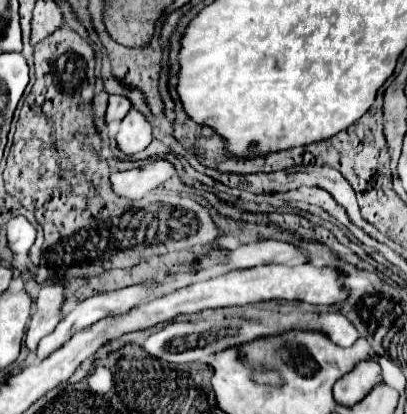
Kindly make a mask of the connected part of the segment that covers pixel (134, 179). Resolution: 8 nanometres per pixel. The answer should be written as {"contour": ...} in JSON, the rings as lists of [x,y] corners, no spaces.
{"contour":[[[157,159],[157,161],[143,163],[135,169],[123,171],[123,173],[113,173],[111,185],[113,185],[115,193],[119,193],[127,199],[141,199],[157,185],[175,177],[175,173],[177,173],[177,169],[171,161]]]}

